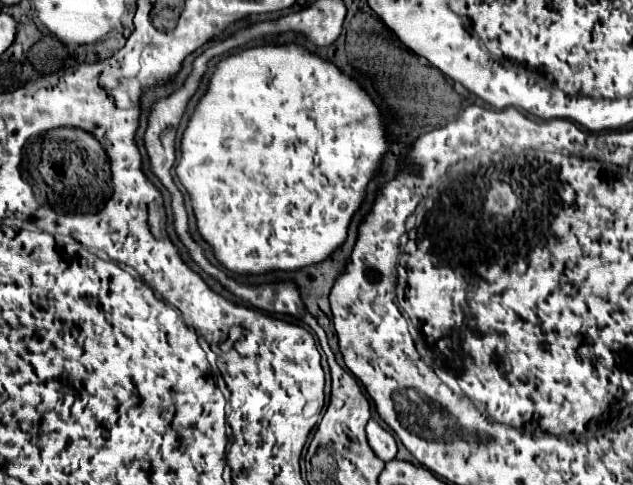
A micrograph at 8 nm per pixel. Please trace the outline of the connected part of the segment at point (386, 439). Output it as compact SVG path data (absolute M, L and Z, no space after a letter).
M370 419L366 425L366 435L370 447L382 461L392 461L396 457L396 441L380 423Z

